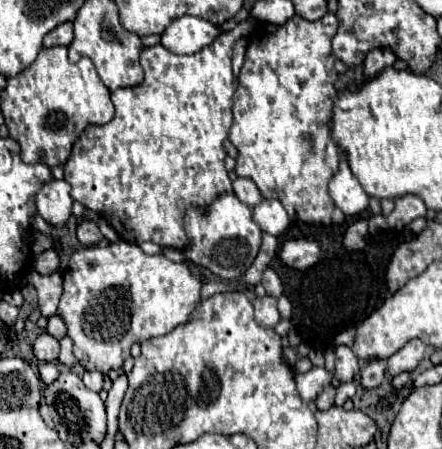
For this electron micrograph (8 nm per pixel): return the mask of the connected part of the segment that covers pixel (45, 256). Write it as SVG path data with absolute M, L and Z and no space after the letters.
M47 249L47 251L39 253L39 255L35 257L35 261L33 261L33 267L35 267L35 271L41 273L41 275L51 275L51 273L55 273L55 271L59 269L59 255L57 255L57 251L55 251L55 249Z

